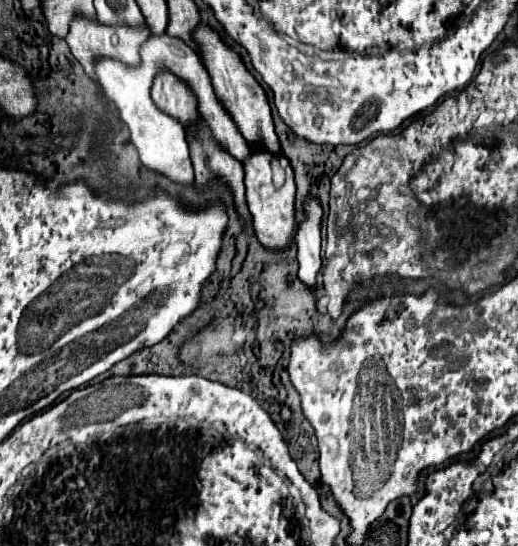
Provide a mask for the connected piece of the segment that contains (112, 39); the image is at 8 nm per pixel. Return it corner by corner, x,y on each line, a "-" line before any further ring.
76,16
76,20
72,20
72,24
70,24
70,32
66,36
66,42
68,42
74,58
84,66
86,74
96,80
94,70
92,70
96,56
112,56
112,58
128,62
128,64
138,64
140,62
138,48
148,36
150,36
150,28
148,28
146,20
144,20
142,28
124,28
124,26
112,28
110,24
100,24
98,20
84,20
84,16

